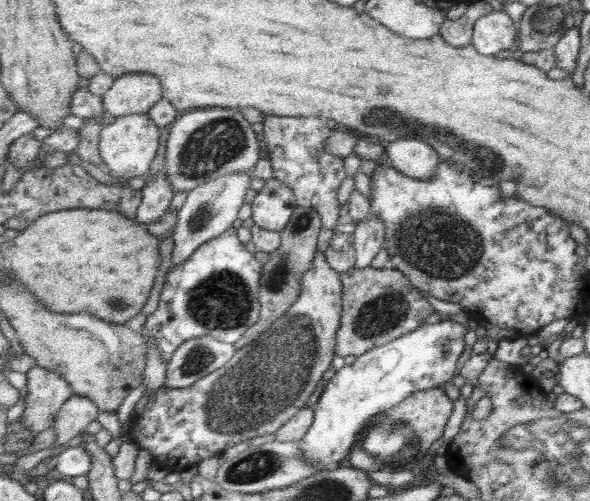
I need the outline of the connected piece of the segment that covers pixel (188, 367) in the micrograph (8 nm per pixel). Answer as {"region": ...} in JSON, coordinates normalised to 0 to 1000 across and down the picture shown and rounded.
{"region":[[[361,671],[320,679],[300,697],[285,739],[285,770],[320,774],[342,754],[385,731],[402,707],[398,687]]]}

